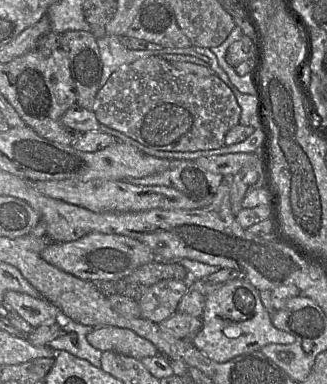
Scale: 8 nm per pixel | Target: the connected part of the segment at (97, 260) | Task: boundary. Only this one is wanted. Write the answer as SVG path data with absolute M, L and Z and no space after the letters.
M89 233L71 242L50 242L41 252L49 264L88 281L123 279L138 267L156 260L145 244L118 234Z

